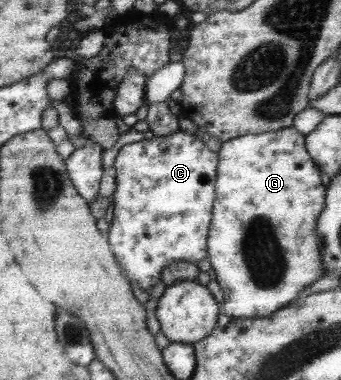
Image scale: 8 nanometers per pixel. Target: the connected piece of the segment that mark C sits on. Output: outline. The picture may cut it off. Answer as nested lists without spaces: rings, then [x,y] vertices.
[[[181,130],[126,144],[118,150],[113,162],[116,182],[111,194],[113,211],[107,236],[129,283],[134,280],[141,290],[149,292],[171,263],[195,263],[208,256],[208,230],[212,222],[212,204],[216,200],[215,166],[218,162],[218,154],[207,150],[207,145],[195,135]]]

